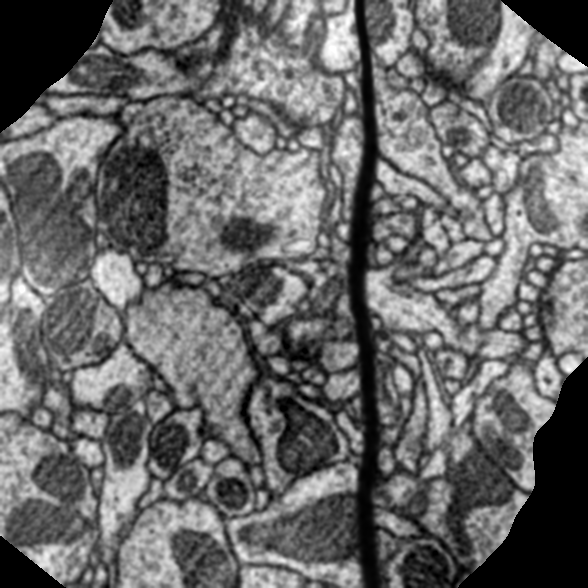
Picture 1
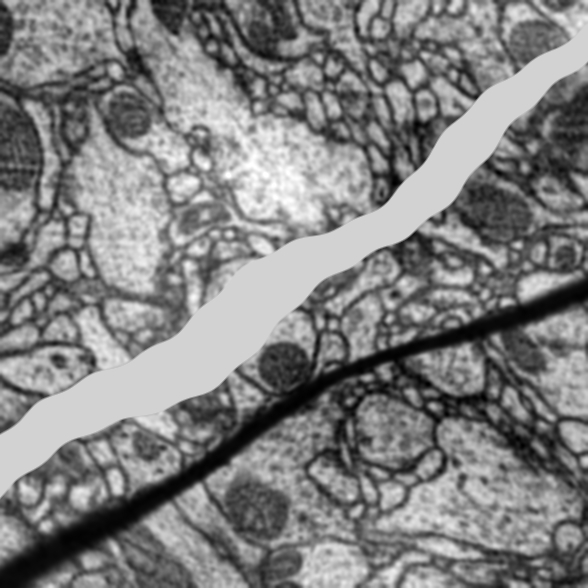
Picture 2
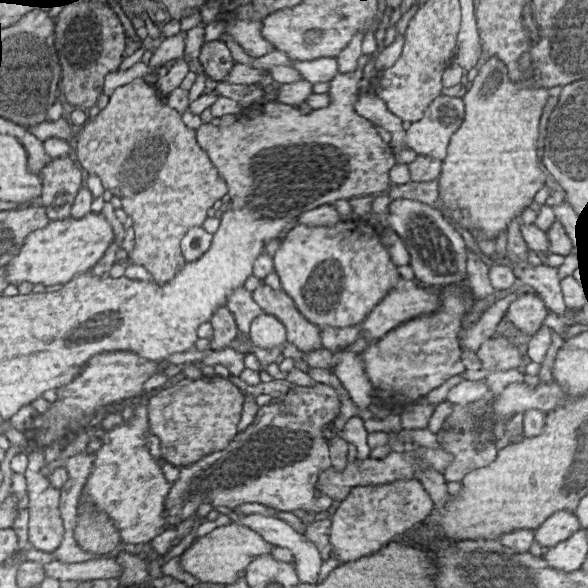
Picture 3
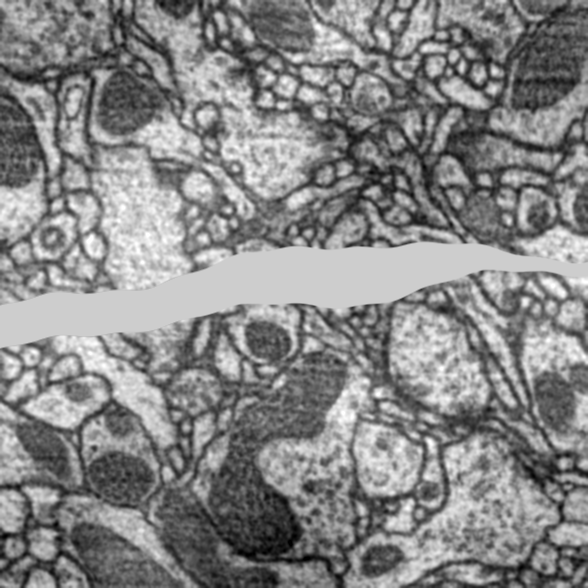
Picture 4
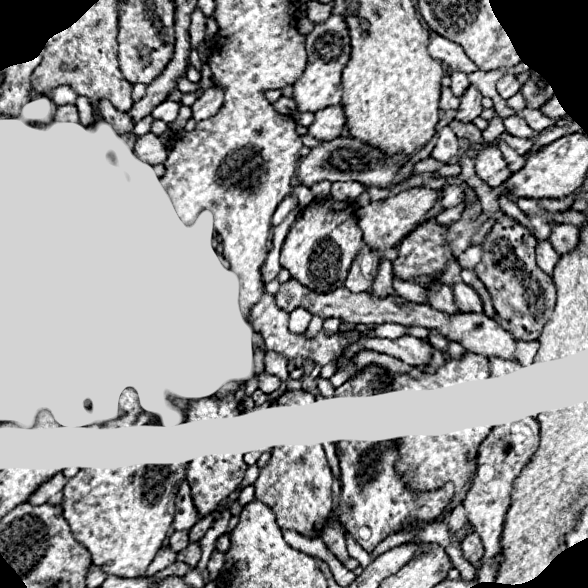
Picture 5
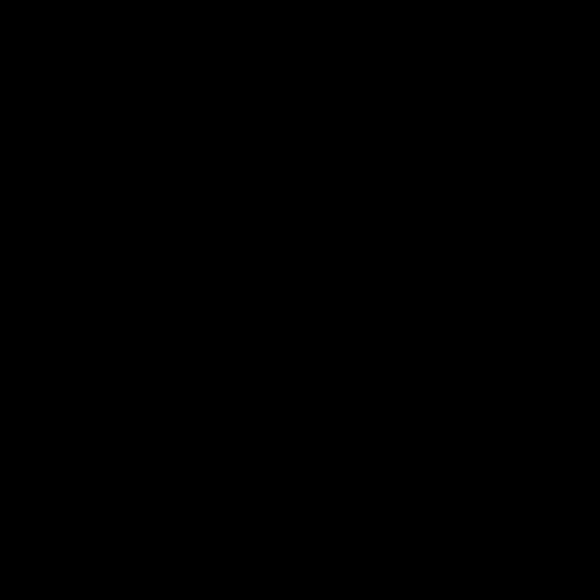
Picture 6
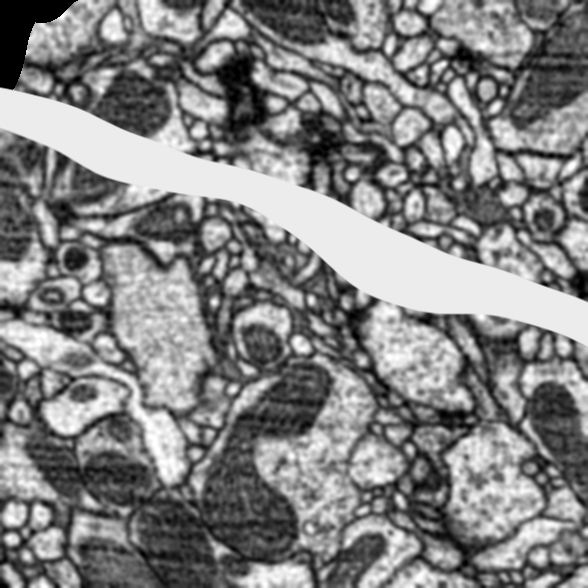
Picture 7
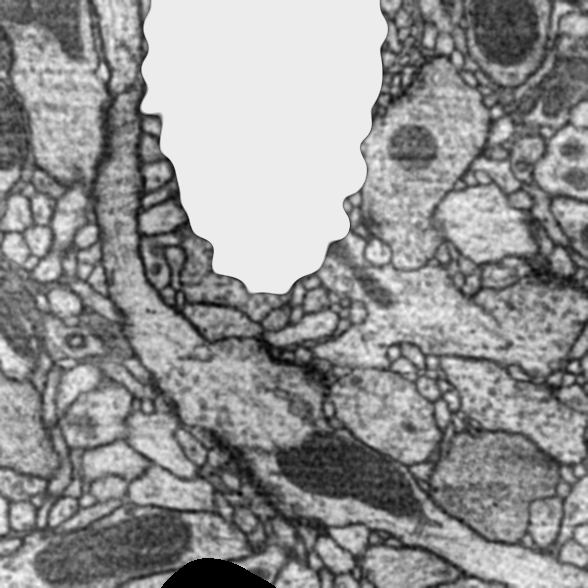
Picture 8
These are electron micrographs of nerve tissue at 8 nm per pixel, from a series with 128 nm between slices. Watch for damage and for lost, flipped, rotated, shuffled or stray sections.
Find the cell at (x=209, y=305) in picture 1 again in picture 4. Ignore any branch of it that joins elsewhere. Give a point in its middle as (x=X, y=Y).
(x=142, y=222)

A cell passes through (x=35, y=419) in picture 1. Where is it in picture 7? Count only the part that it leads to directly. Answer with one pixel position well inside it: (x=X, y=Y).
(x=19, y=412)

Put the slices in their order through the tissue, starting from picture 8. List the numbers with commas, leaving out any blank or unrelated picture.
8, 3, 5, 2, 4, 7, 1

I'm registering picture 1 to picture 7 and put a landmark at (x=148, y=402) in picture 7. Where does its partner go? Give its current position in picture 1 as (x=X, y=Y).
(x=143, y=344)

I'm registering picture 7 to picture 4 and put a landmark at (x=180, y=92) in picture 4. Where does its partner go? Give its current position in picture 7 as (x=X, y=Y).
(x=188, y=90)

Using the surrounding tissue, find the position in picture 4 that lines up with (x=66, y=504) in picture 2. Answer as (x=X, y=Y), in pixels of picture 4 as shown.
(x=24, y=479)

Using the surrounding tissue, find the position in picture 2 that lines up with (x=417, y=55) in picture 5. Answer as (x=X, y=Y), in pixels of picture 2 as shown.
(x=71, y=174)

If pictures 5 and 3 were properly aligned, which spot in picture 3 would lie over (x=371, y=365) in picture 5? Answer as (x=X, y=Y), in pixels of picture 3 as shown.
(x=305, y=414)

